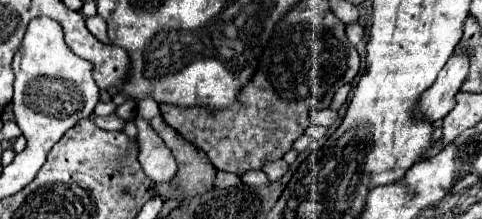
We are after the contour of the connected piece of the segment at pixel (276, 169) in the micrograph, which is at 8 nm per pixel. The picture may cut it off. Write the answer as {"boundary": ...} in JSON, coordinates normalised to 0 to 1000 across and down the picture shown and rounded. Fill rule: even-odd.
{"boundary":[[[589,731],[556,740],[556,758],[548,758],[548,767],[544,767],[544,785],[556,804],[556,822],[560,822],[560,831],[568,831],[568,822],[585,813],[585,804],[593,795],[593,776],[598,776],[598,749],[593,749]]]}

